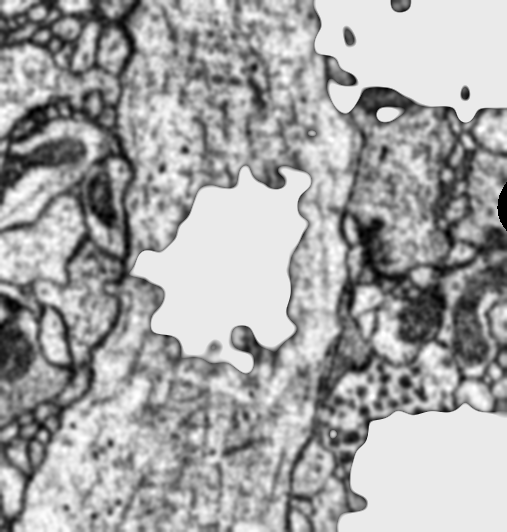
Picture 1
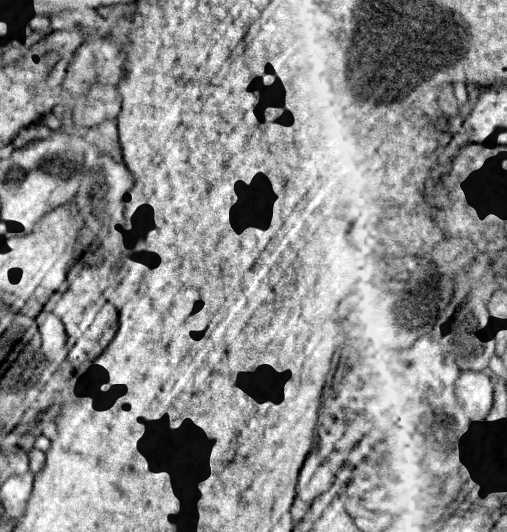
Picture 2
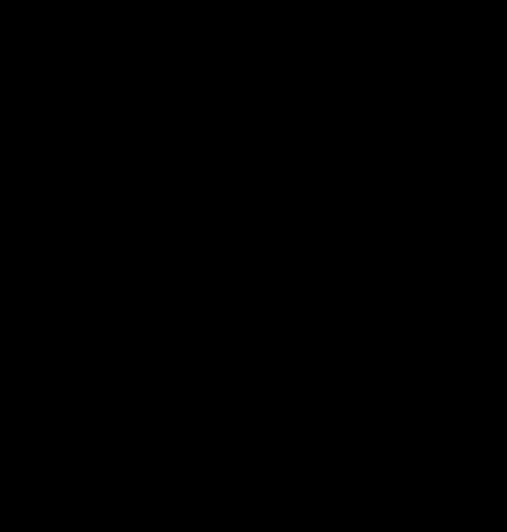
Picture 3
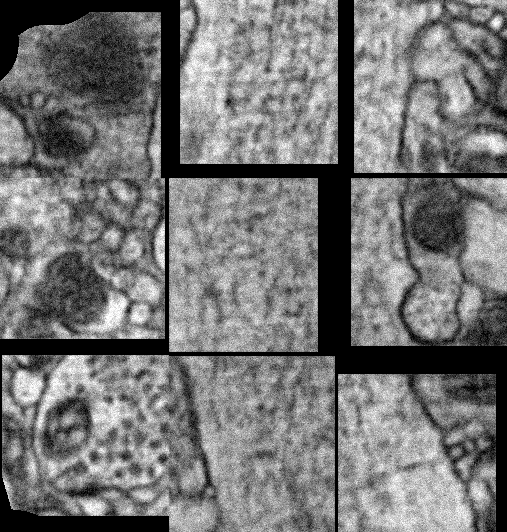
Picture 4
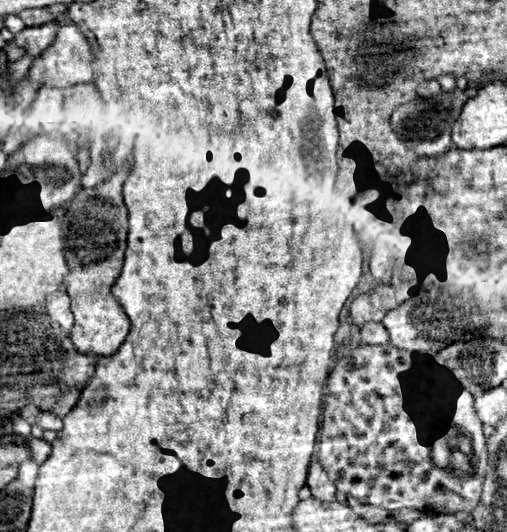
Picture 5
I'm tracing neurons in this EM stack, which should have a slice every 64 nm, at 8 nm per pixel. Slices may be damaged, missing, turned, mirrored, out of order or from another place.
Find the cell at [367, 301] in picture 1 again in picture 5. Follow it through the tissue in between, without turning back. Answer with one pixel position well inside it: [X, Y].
[362, 311]

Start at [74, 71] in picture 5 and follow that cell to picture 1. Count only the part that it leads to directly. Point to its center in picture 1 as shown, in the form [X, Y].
[115, 47]

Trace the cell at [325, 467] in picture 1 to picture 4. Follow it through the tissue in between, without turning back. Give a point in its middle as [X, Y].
[192, 481]

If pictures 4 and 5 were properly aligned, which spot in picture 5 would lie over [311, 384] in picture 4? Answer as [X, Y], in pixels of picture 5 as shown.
[202, 387]

